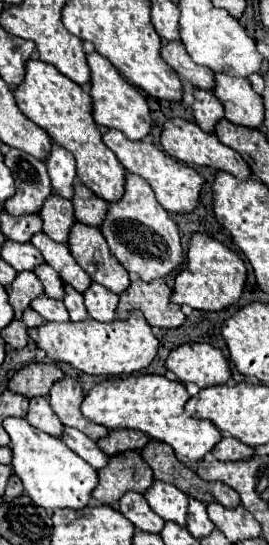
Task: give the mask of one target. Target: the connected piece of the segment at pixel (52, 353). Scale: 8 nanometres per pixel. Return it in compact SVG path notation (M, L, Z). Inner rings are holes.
M132 312L128 320L114 320L108 324L94 318L62 324L46 322L44 326L30 328L28 336L46 352L50 360L68 362L76 370L92 376L122 376L140 372L154 360L158 352L158 340L140 312Z

